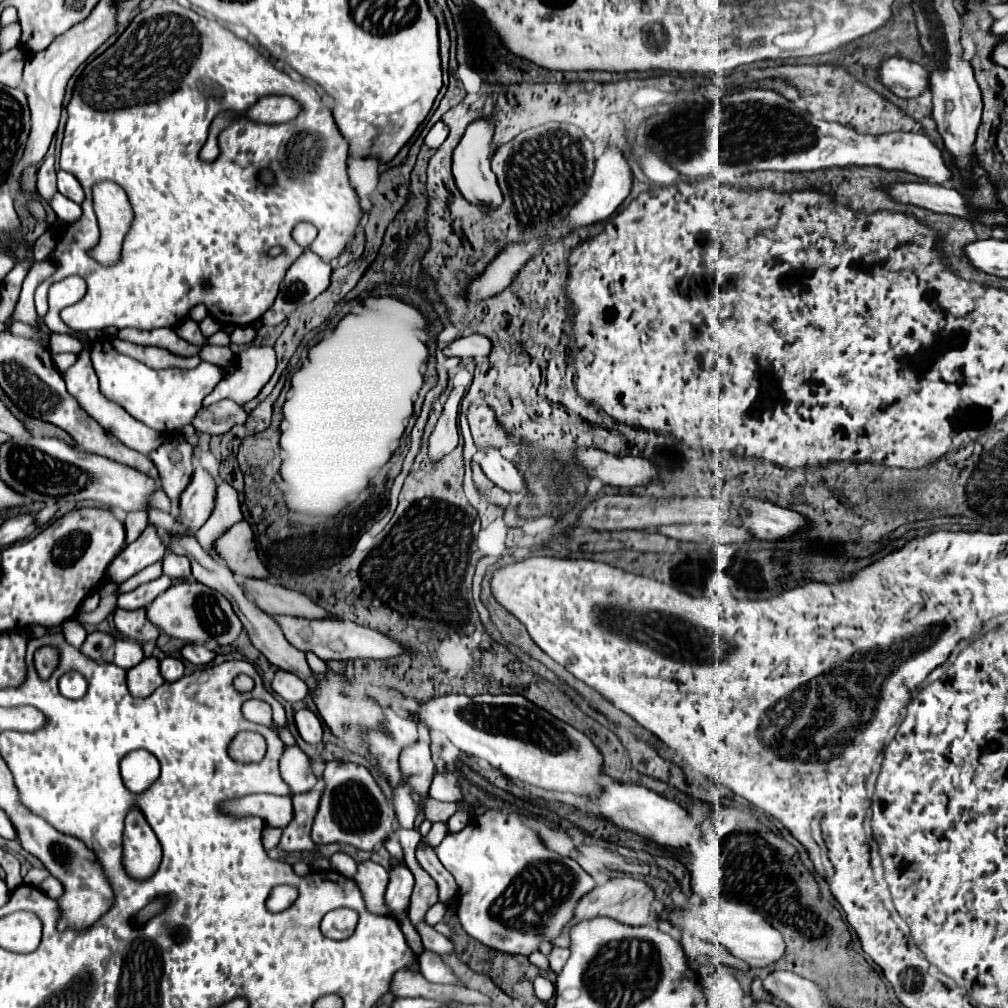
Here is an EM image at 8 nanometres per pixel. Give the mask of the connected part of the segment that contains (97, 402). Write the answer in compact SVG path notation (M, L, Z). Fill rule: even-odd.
M84 346L84 350L78 354L78 360L76 360L74 366L70 366L66 372L62 372L62 378L64 378L64 382L66 382L68 392L78 400L78 404L88 412L88 416L92 416L106 432L110 432L112 436L116 436L116 438L118 438L122 444L126 444L128 448L138 450L138 452L142 452L142 454L150 454L154 448L158 448L158 446L164 442L166 436L162 436L162 434L158 434L156 430L148 428L148 426L142 424L140 420L136 420L136 418L132 418L130 414L126 414L122 406L118 406L118 404L114 404L112 400L106 400L106 398L102 396L100 384L98 384L98 376L96 376L96 372L94 372L94 368L92 368L92 362L90 362L90 348L88 348L88 346Z

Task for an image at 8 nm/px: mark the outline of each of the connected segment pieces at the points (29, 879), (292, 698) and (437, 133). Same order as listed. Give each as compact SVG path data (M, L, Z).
M30 868L30 872L26 874L26 884L38 888L48 876L50 876L50 872L46 868L40 868L40 870L38 868Z
M278 670L274 674L272 680L272 690L282 696L286 702L300 702L304 696L308 696L308 686L304 680L300 680L298 676L286 672L286 670Z
M436 122L436 124L430 128L430 132L426 134L424 144L426 144L428 148L438 148L438 146L446 140L446 136L448 136L446 124L444 124L444 122Z

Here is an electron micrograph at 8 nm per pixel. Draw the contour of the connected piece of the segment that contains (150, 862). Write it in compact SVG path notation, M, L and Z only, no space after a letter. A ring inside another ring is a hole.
M132 808L126 816L124 830L124 868L132 878L144 880L150 878L160 866L162 850L156 834L148 826L144 814L138 808Z

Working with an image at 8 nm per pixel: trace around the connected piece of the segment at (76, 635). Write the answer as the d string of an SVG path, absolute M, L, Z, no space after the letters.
M66 620L66 622L62 624L62 630L66 630L66 632L64 632L64 638L66 638L66 642L68 642L70 646L82 648L82 644L84 644L84 640L86 640L86 630L84 630L76 620Z

